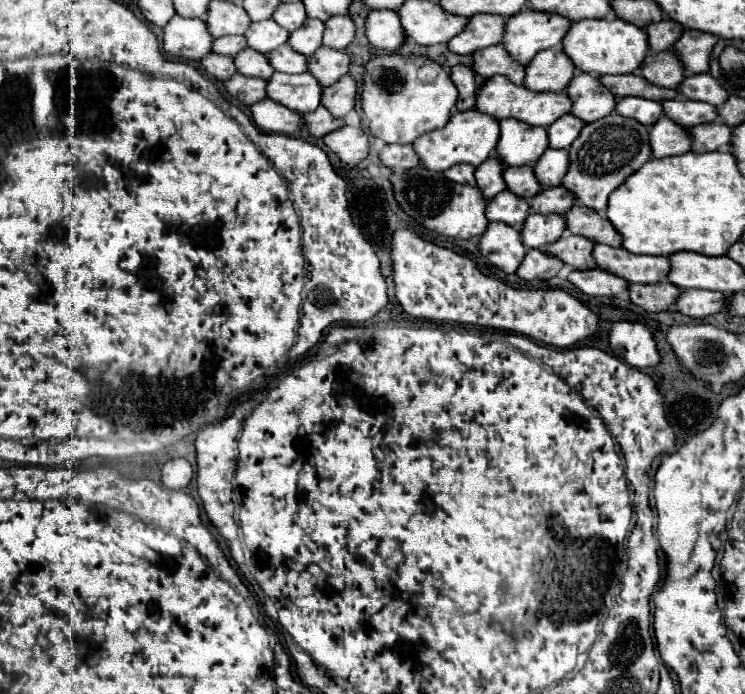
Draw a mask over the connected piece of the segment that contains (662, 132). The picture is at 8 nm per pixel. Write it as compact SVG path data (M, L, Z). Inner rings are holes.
M660 117L658 123L650 129L650 149L654 159L670 157L670 155L684 155L692 147L690 133L670 121L668 117Z

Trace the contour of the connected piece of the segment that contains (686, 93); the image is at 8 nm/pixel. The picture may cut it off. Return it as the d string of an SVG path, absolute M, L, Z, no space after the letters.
M698 73L698 75L688 75L682 85L678 87L678 93L684 99L692 101L704 101L714 107L720 107L728 93L722 89L722 85L710 75L710 73Z

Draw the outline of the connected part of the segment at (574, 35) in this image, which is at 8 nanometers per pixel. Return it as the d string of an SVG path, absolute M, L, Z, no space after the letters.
M582 19L570 25L566 39L562 39L562 49L570 57L576 69L592 75L622 75L634 73L640 65L644 55L648 53L648 39L646 31L626 23L622 19Z

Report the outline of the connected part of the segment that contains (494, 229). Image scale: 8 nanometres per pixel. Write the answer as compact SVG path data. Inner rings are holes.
M488 223L478 239L480 255L504 273L514 273L526 255L520 233L506 223Z

